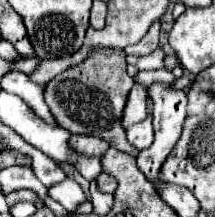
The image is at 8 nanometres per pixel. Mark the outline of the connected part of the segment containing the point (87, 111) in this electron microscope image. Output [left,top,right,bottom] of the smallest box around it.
[45,49,139,155]

